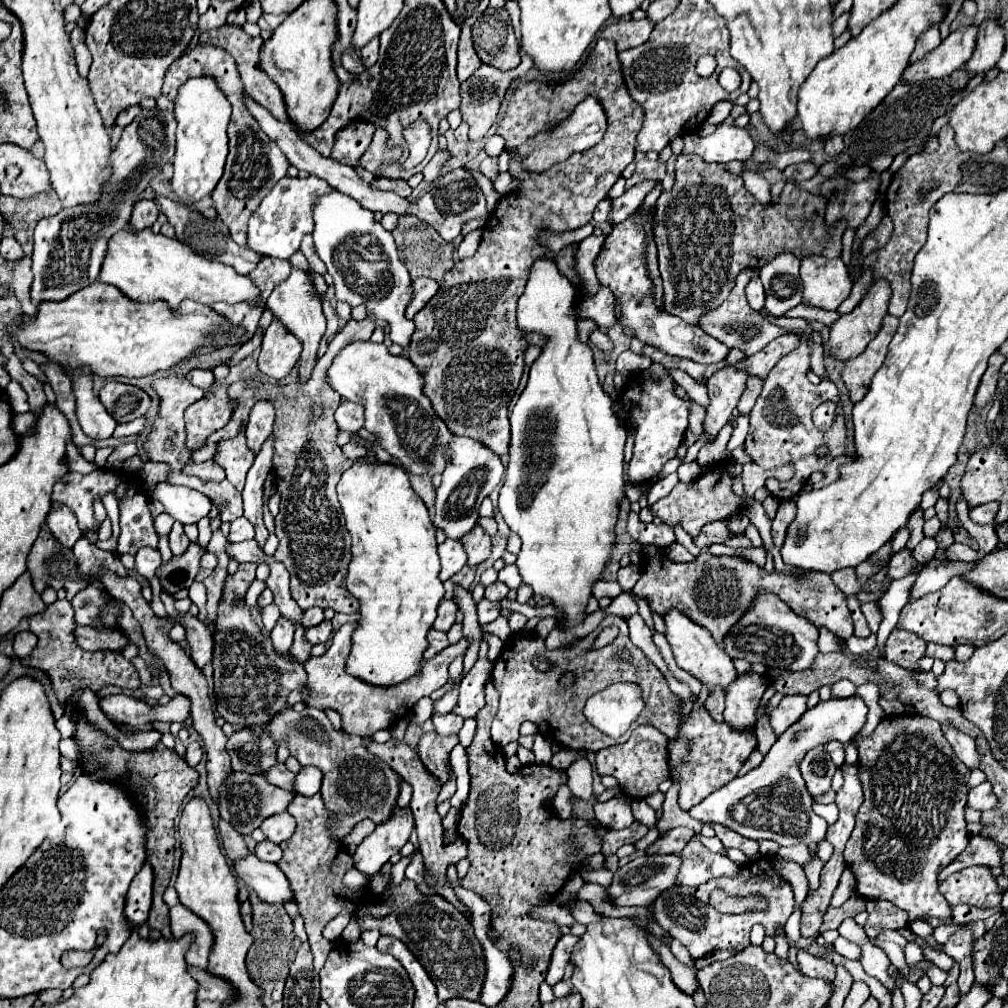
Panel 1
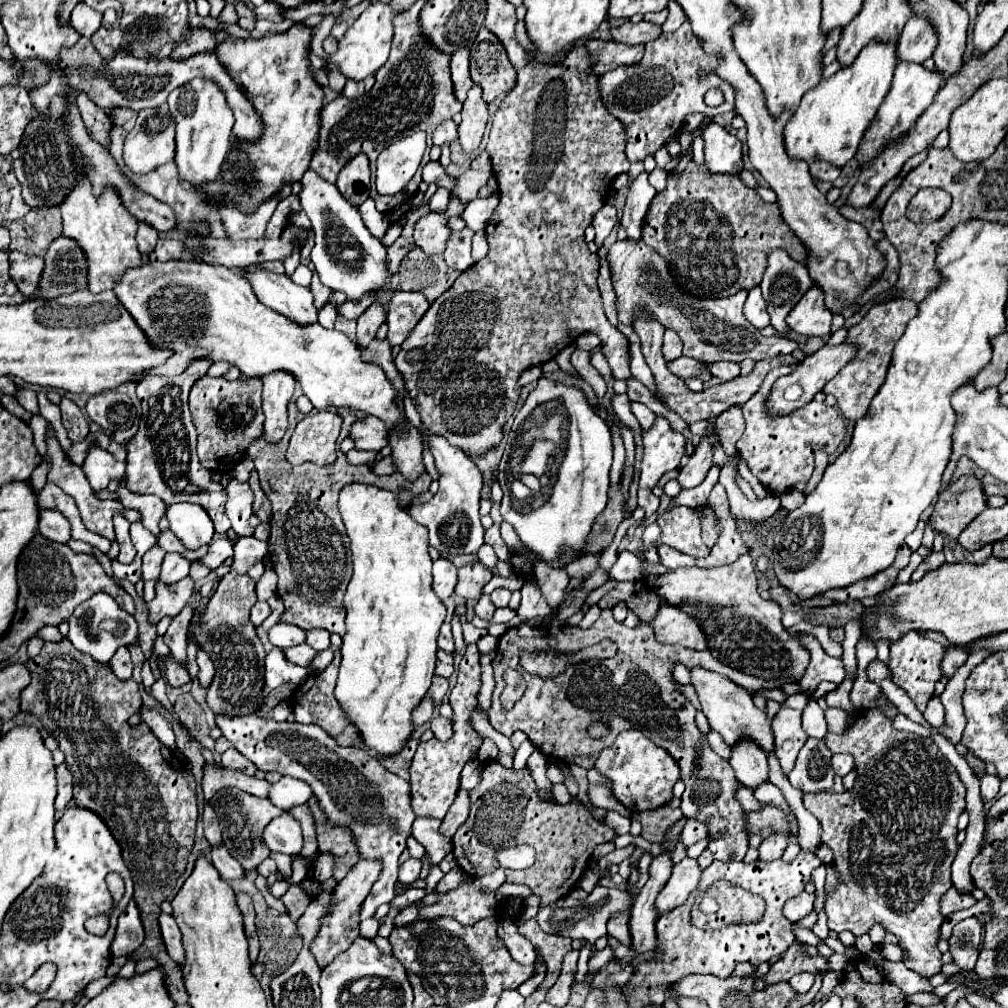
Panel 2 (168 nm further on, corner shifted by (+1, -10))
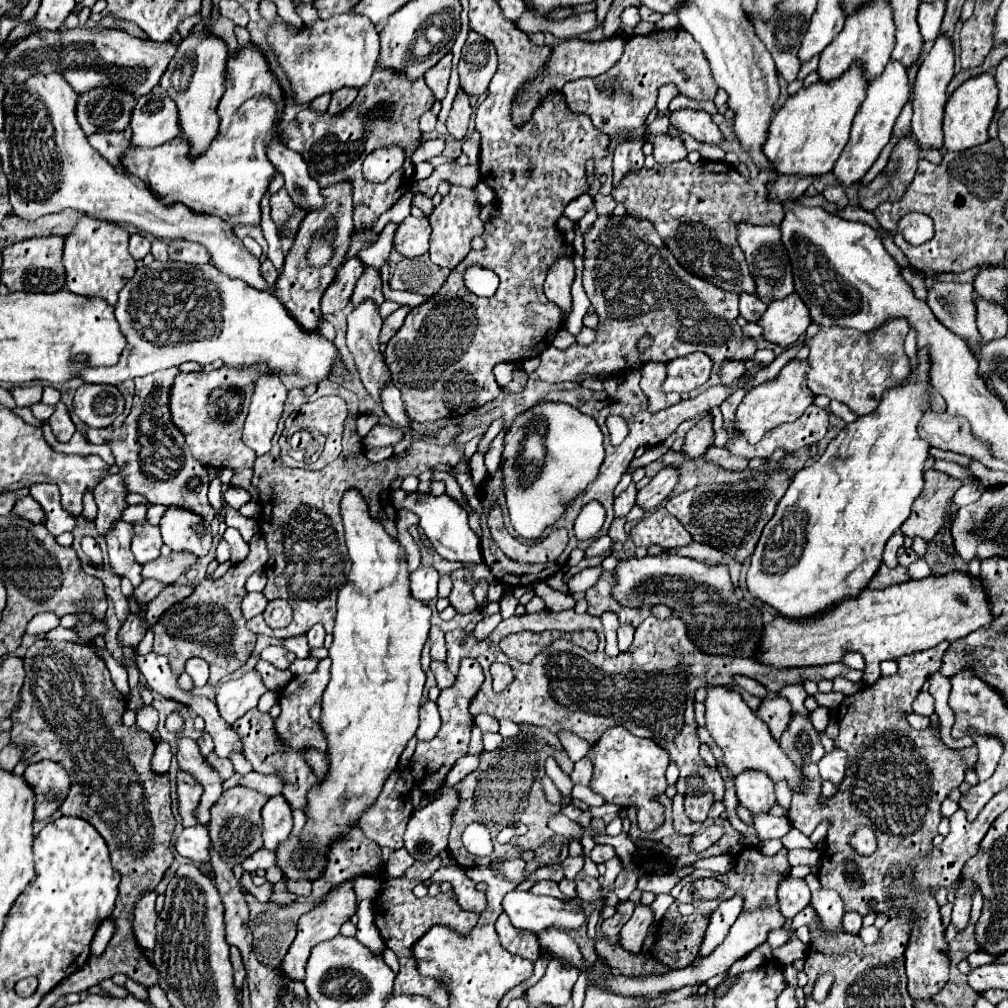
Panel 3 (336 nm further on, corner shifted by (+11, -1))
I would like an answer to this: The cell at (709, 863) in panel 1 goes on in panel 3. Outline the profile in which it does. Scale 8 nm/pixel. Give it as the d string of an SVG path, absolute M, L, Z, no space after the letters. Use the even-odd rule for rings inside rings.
M636 906L634 916L620 930L620 940L618 940L620 946L630 954L638 954L644 944L650 922L652 922L650 906Z

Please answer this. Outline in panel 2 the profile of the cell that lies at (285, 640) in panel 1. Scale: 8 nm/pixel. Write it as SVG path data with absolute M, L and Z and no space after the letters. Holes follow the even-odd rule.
M280 647L272 649L266 655L266 695L284 683L300 685L302 681L306 681L306 677L308 677L308 669L290 663Z

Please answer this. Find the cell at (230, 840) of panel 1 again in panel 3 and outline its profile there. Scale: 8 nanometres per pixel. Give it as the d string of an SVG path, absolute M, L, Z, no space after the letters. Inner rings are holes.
M178 770L176 774L176 792L178 792L178 814L182 818L182 826L194 826L196 818L194 818L194 810L200 802L202 796L202 788L200 782L196 782L196 778L184 770Z

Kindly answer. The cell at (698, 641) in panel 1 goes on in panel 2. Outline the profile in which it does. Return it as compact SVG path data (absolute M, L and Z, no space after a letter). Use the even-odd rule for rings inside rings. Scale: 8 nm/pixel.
M700 665L690 669L690 679L692 679L692 687L696 689L698 699L702 703L702 711L710 721L710 727L716 729L724 737L724 741L728 745L734 745L740 737L752 737L766 753L774 749L774 737L772 737L772 731L770 731L770 719L766 717L766 713L756 709L756 705L752 703L752 695L746 689L742 689L734 681L726 679L724 675L718 675L714 671L702 669Z

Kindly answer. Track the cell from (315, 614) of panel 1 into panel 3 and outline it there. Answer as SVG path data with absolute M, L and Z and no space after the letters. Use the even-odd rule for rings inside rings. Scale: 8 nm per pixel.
M316 624L316 626L312 626L310 628L310 632L306 634L308 636L308 644L310 644L310 648L320 648L320 646L324 646L324 628L322 628L322 624Z

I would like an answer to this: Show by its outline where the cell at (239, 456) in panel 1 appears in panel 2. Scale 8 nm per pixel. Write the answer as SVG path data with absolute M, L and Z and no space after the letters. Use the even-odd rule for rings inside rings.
M234 471L228 473L228 485L224 487L228 493L228 503L226 503L226 515L232 521L232 529L240 535L252 535L254 529L250 527L248 519L252 515L252 491L248 483L240 483L234 475Z

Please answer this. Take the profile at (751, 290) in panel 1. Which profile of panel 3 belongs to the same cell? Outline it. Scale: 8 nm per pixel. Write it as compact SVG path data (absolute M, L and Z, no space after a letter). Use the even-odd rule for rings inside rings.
M740 294L740 314L748 322L756 322L764 314L766 308L768 308L768 304L764 304L760 298L750 296L750 294Z

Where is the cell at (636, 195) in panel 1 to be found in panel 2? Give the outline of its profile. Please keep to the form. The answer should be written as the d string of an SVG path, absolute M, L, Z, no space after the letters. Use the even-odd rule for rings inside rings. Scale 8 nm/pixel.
M604 205L596 215L594 215L594 221L592 221L592 227L595 230L596 247L602 249L604 239L610 235L610 231L616 227L618 219L616 219L616 207L612 205Z

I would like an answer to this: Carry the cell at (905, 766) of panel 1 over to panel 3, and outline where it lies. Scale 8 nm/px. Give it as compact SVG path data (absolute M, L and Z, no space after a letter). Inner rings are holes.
M950 642L936 648L902 656L898 660L898 674L878 678L872 686L864 686L852 696L846 696L838 708L840 734L834 740L836 748L846 750L848 768L838 792L826 802L818 804L820 784L812 792L792 798L790 822L800 832L814 832L820 820L832 820L822 852L822 870L818 880L822 888L836 890L844 900L844 910L856 910L860 916L868 912L898 916L906 908L916 910L916 922L906 948L908 994L912 1000L932 1000L948 982L950 958L944 926L938 904L932 892L920 892L908 876L904 876L904 860L932 850L932 838L938 834L940 804L952 788L964 782L972 758L964 750L950 750L936 736L934 730L914 730L904 714L913 712L912 704L930 674L942 666L942 656ZM858 826L870 826L878 838L878 850L872 856L860 856L848 846L848 838Z

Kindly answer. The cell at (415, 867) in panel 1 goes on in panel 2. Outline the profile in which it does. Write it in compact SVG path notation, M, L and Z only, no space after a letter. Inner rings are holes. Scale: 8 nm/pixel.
M408 859L406 863L400 865L398 881L400 881L400 883L412 885L414 881L420 879L420 871L422 871L422 861L418 861L418 859Z

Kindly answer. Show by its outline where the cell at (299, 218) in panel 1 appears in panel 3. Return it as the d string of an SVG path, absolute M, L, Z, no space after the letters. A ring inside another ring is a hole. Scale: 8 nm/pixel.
M172 240L168 244L168 256L174 262L188 262L188 264L206 264L210 260L208 250L202 244L188 242L188 240Z

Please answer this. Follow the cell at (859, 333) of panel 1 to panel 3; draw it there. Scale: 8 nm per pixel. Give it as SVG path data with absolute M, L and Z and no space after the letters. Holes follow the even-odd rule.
M790 360L774 380L764 382L762 386L750 390L736 410L736 418L734 418L736 432L740 432L750 444L756 444L760 436L764 436L768 430L784 422L794 422L800 414L804 414L804 410L814 402L812 390L804 384L804 372L808 372L806 360L802 362Z

